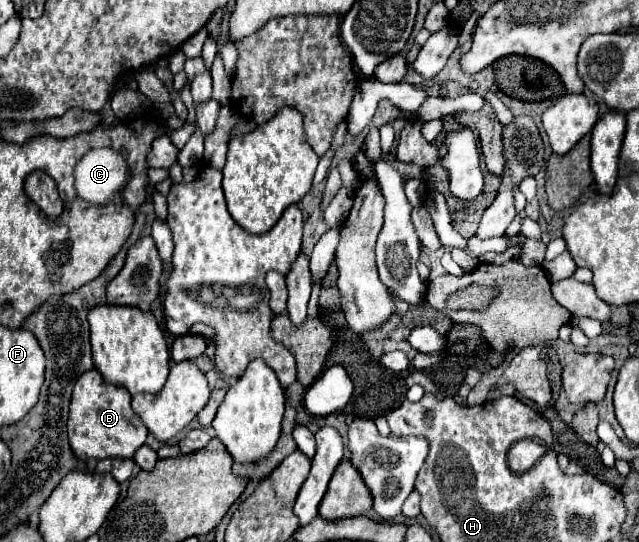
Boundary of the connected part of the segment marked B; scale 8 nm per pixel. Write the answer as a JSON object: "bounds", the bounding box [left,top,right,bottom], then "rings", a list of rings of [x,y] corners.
{"bounds":[68,368,148,460],"rings":[[[94,368],[82,374],[74,386],[68,418],[68,438],[74,454],[80,460],[88,458],[132,458],[146,442],[148,430],[136,412],[130,408],[130,392],[124,386],[106,384],[102,374]]]}

